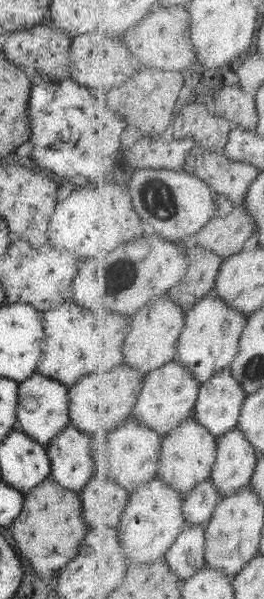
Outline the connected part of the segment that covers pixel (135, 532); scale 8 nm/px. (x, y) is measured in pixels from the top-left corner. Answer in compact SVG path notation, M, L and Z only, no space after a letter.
M159 477L149 483L141 484L130 494L130 503L126 507L127 513L123 513L118 528L119 541L128 559L152 562L165 556L178 539L178 535L187 526L186 515L183 511L185 494Z

